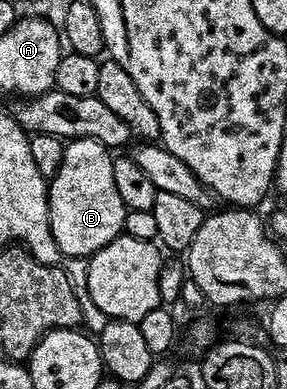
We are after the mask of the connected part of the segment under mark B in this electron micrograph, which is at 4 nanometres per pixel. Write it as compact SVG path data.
M92 136L66 141L61 166L57 174L49 180L47 201L51 239L57 242L64 257L89 258L94 252L101 250L101 246L109 246L109 242L124 235L124 224L129 209L125 206L125 202L121 202L121 193L113 182L113 156L107 147L94 140Z

